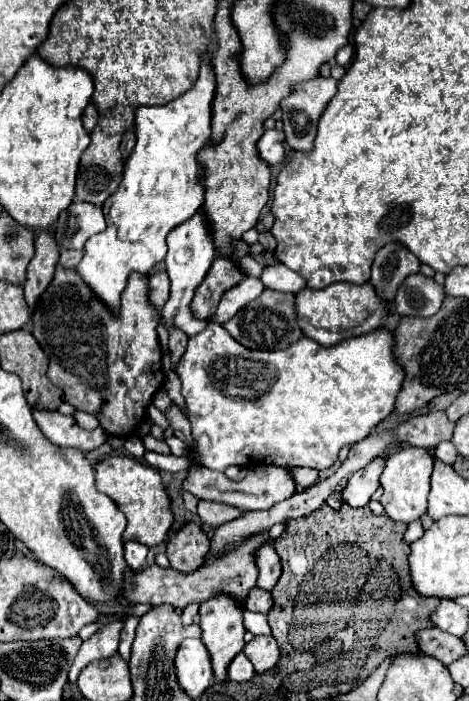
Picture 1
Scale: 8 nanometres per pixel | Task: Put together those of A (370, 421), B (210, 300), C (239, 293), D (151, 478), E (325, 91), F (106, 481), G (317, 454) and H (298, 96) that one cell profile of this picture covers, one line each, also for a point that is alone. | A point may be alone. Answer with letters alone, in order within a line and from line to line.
A G
B
C
D F
E H

